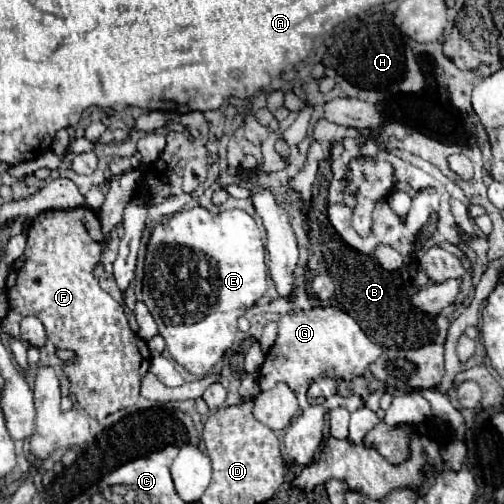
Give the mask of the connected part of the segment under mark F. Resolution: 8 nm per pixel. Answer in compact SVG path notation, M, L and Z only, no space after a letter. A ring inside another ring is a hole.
M87 208L75 210L49 210L41 212L29 226L27 232L27 248L25 254L11 264L11 274L7 278L7 298L9 298L9 312L7 318L1 322L3 330L17 338L19 336L19 322L25 316L37 316L45 330L47 338L55 344L55 348L71 348L77 352L77 366L65 366L65 374L71 380L71 394L79 402L79 406L93 418L105 418L111 412L121 408L133 406L139 398L139 384L145 372L149 370L149 348L141 338L129 328L125 312L121 304L107 292L99 288L97 278L93 276L93 268L97 266L103 254L105 238L101 234L101 224L95 212Z

